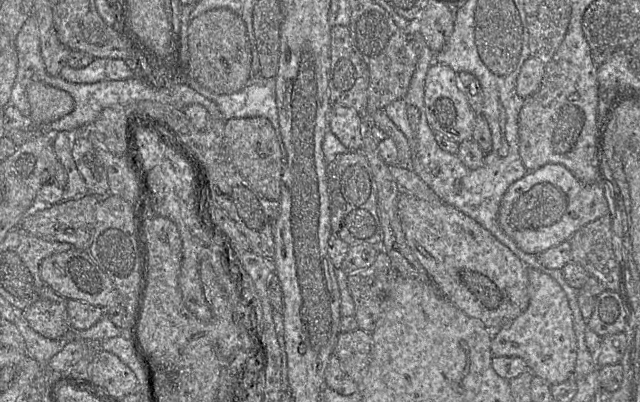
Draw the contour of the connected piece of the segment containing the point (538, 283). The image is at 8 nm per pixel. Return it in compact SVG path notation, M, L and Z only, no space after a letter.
M528 268L530 302L528 308L508 326L492 332L493 356L517 356L524 359L536 376L549 385L561 383L574 375L577 359L577 338L568 297L547 273Z

